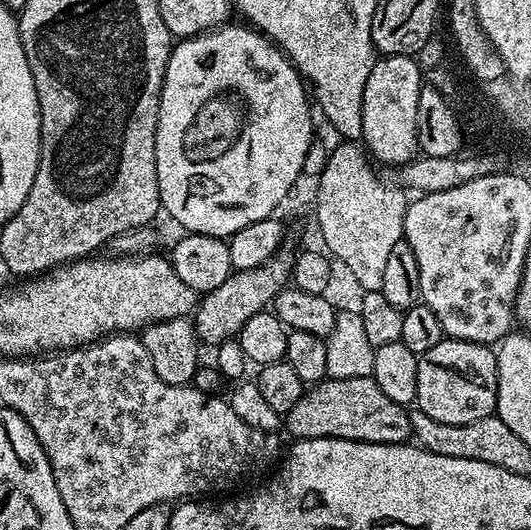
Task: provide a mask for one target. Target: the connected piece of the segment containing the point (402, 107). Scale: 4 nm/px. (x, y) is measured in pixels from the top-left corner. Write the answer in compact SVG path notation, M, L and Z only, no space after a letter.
M382 56L374 60L371 75L367 75L367 87L363 91L361 132L364 148L374 162L382 161L385 165L400 167L418 156L417 120L422 88L423 74L413 57Z

